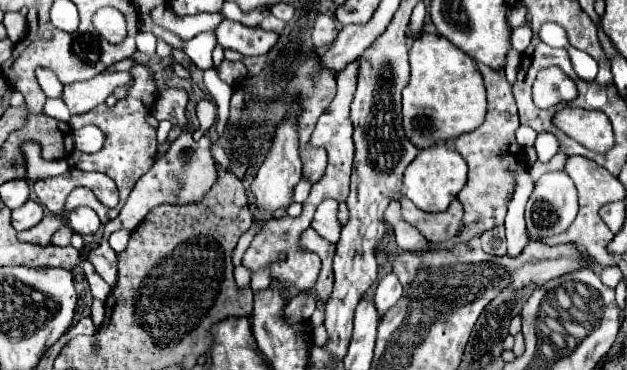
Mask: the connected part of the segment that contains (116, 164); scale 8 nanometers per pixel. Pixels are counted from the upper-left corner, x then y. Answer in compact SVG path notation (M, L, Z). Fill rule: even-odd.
M139 63L129 73L133 73L133 85L129 87L127 97L123 101L117 101L113 107L99 105L89 113L73 115L69 119L69 125L73 130L80 129L85 125L97 125L105 133L105 145L101 151L93 153L93 155L73 153L67 157L69 167L77 167L81 171L99 171L99 173L109 175L117 183L117 189L121 193L121 203L125 203L133 185L153 165L155 155L157 155L155 129L145 119L151 113L151 107L155 103L155 95L157 95L155 79L151 77L151 71Z

